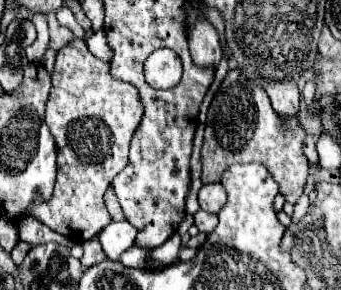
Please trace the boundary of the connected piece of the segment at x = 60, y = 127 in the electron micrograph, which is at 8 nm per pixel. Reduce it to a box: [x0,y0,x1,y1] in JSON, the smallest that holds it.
[24,38,143,244]

